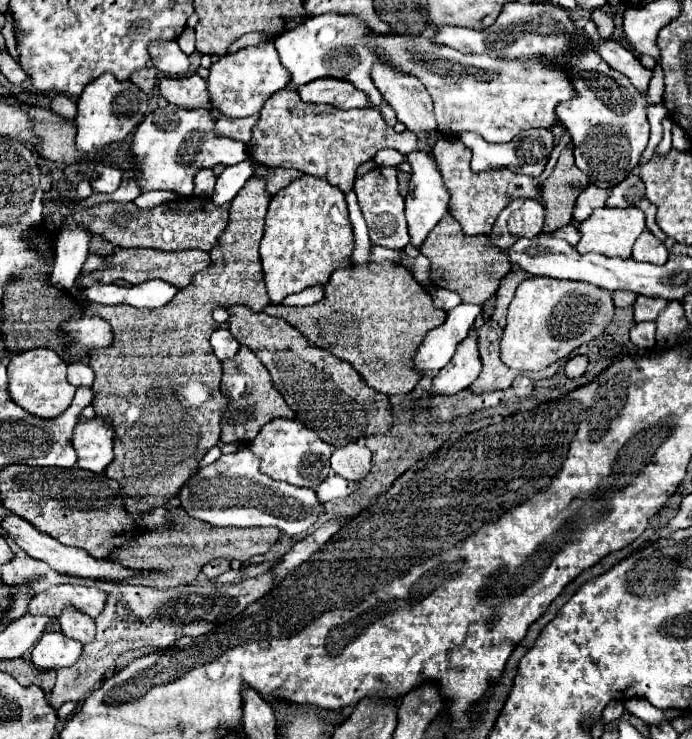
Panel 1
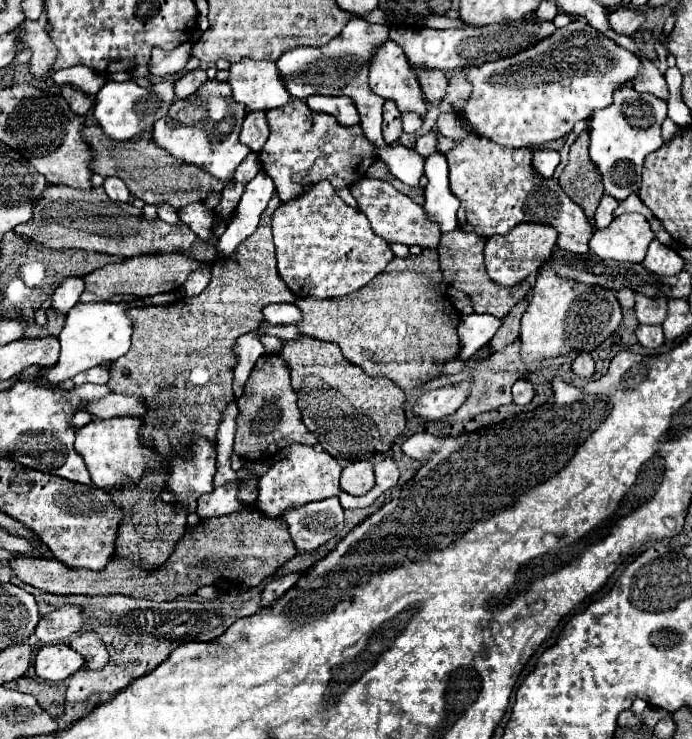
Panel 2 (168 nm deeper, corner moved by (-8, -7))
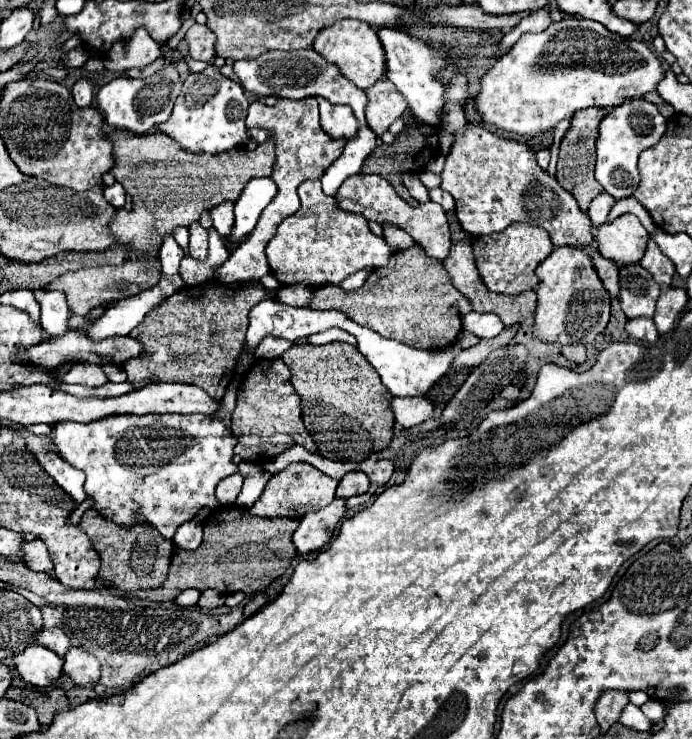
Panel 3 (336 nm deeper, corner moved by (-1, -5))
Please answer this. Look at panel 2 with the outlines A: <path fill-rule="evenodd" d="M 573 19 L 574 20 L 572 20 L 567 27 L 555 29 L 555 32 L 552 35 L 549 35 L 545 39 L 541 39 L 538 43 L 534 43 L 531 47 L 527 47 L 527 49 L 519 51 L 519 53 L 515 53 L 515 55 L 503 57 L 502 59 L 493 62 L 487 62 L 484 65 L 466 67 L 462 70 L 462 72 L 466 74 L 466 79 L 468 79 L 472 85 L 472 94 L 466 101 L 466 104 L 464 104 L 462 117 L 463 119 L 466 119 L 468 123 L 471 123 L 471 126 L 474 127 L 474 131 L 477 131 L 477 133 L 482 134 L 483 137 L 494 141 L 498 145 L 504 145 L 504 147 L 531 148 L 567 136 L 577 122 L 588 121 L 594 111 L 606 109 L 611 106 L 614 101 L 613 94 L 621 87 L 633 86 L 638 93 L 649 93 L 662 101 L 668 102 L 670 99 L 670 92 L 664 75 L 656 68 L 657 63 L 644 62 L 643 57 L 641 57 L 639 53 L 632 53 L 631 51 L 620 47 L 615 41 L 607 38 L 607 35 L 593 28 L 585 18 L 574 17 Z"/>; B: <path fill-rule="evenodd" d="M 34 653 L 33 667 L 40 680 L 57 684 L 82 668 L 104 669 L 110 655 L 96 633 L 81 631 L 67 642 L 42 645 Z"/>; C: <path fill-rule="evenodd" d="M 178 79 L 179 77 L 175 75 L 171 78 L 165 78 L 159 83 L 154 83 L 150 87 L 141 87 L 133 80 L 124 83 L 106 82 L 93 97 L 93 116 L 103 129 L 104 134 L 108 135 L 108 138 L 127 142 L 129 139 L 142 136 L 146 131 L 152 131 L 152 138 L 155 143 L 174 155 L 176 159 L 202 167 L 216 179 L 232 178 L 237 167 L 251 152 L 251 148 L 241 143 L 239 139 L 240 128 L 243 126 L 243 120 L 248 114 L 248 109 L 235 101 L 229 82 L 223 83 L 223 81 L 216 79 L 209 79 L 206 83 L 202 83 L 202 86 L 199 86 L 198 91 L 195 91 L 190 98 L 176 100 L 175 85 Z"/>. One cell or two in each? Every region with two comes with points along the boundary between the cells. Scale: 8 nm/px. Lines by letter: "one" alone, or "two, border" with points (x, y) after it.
A: two, border (643, 61), (638, 76), (631, 83), (632, 85)
B: two, border (66, 643), (82, 657), (84, 667)
C: two, border (175, 99), (166, 114), (153, 125), (152, 130)

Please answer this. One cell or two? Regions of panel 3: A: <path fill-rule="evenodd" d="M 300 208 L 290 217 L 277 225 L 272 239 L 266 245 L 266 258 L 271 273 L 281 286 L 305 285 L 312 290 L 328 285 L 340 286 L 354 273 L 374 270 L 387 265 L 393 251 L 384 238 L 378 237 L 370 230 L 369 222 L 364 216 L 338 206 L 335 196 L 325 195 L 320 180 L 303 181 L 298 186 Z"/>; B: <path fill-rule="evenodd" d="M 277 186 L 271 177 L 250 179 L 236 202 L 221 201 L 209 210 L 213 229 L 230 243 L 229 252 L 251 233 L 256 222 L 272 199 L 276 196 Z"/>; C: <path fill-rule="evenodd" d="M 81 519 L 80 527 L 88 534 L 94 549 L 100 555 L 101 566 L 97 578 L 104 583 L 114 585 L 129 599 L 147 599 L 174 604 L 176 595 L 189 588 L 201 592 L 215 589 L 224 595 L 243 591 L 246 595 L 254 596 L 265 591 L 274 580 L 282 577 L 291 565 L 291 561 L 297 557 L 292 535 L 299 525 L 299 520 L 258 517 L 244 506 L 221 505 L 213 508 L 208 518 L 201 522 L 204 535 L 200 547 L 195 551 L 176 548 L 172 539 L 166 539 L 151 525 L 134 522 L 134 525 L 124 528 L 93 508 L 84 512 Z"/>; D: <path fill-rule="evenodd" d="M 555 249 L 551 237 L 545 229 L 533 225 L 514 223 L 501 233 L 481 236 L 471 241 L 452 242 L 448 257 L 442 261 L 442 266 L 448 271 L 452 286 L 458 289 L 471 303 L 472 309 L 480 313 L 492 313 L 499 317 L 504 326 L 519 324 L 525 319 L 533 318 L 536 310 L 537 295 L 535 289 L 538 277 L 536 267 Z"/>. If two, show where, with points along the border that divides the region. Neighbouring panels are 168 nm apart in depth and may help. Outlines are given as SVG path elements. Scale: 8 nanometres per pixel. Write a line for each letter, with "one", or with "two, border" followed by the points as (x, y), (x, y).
A: one
B: two, border (234, 202), (234, 220), (227, 237)
C: two, border (175, 547), (167, 574), (158, 586), (139, 588), (125, 593)
D: two, border (472, 242), (477, 271), (490, 290), (505, 294), (534, 290)

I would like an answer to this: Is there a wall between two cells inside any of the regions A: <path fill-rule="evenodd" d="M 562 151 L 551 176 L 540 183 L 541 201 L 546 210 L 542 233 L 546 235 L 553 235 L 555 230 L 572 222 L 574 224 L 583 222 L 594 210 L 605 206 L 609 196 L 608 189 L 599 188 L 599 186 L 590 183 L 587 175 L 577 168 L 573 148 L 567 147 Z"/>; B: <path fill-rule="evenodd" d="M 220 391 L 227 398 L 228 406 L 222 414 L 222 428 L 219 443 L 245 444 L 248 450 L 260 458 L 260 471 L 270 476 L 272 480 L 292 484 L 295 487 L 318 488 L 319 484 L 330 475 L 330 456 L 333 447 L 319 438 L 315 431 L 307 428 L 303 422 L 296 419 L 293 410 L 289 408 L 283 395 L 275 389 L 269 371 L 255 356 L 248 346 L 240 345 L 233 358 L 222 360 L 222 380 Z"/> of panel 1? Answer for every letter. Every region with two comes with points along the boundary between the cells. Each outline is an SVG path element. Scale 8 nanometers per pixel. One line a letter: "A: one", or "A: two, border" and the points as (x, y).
A: two, border (589, 182), (574, 201), (571, 213), (573, 221)
B: two, border (295, 419), (282, 417), (270, 419), (247, 445)

